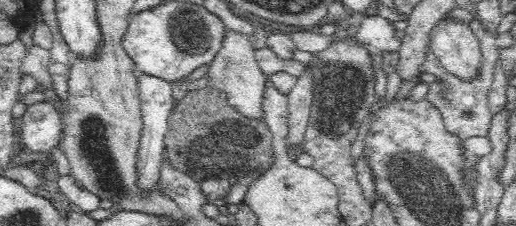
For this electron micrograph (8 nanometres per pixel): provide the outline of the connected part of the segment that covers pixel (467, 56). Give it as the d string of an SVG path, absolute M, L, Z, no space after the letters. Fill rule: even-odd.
M447 16L438 22L429 34L429 49L441 62L441 66L463 81L473 80L480 73L482 61L481 47L475 33L467 27L467 23Z

